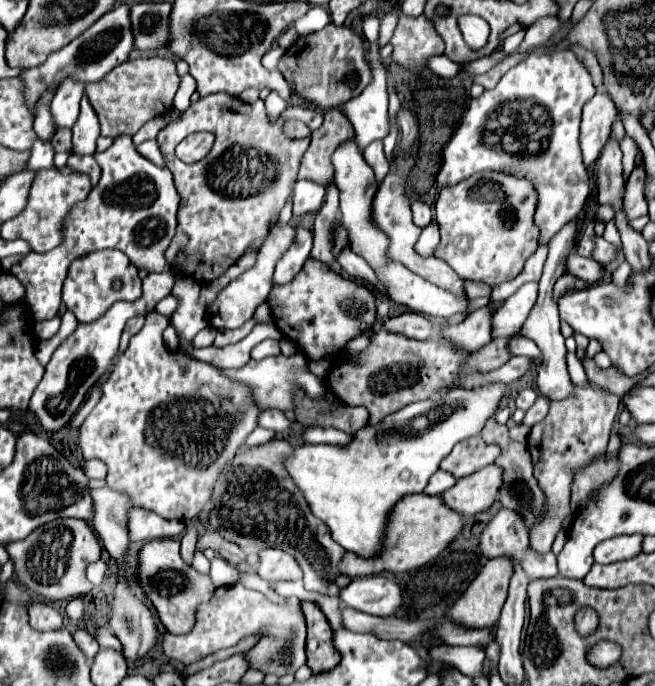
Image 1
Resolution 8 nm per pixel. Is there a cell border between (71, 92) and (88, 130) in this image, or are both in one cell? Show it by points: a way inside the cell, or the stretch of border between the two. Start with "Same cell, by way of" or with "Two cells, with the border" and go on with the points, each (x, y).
Two cells, with the border (71, 129), (77, 122), (79, 116), (80, 102), (85, 98)

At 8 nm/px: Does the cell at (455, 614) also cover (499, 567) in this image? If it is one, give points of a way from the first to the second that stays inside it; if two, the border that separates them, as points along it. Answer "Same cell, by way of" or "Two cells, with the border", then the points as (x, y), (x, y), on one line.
Same cell, by way of (481, 599)

